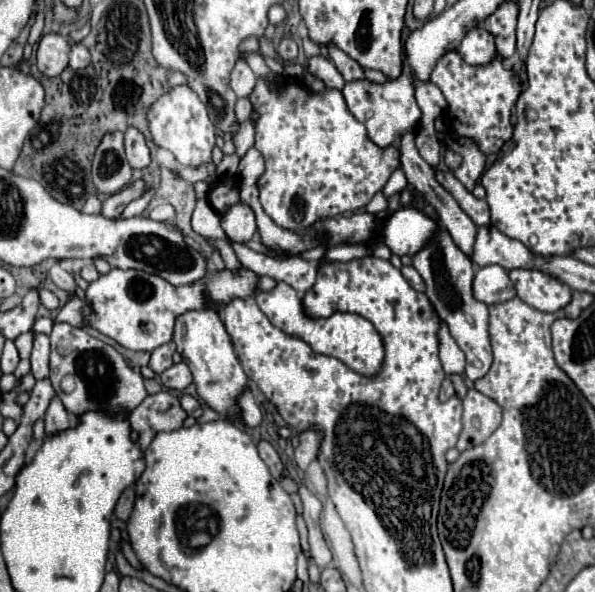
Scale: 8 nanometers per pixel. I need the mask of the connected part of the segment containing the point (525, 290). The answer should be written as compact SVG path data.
M512 269L510 281L526 305L544 313L564 309L572 299L572 291L566 283L538 269Z

